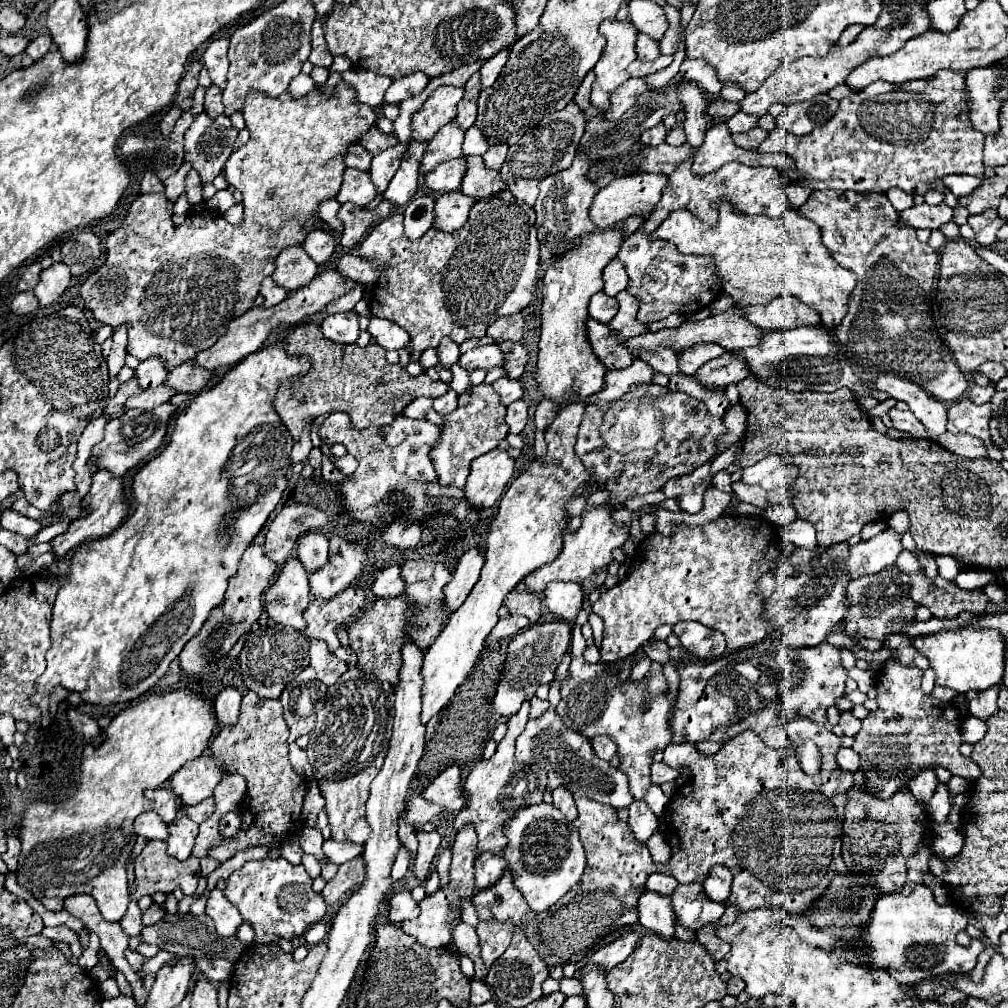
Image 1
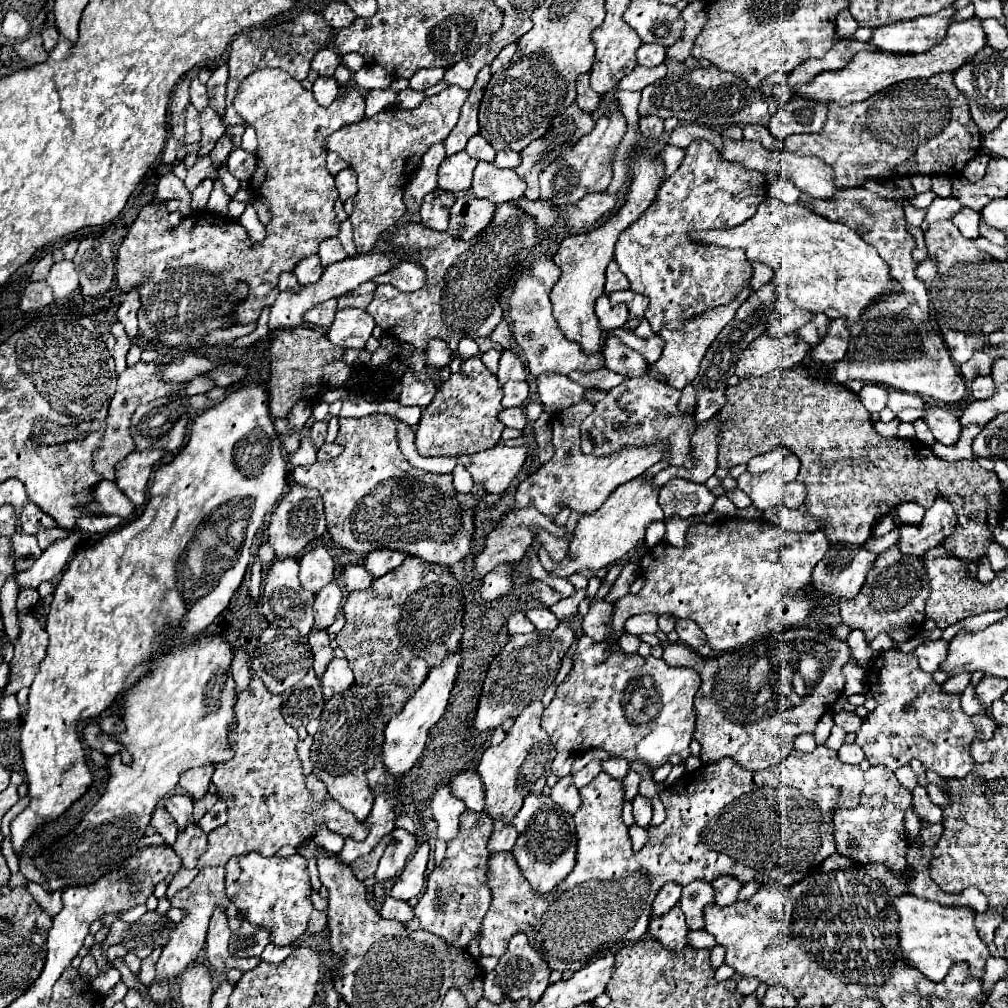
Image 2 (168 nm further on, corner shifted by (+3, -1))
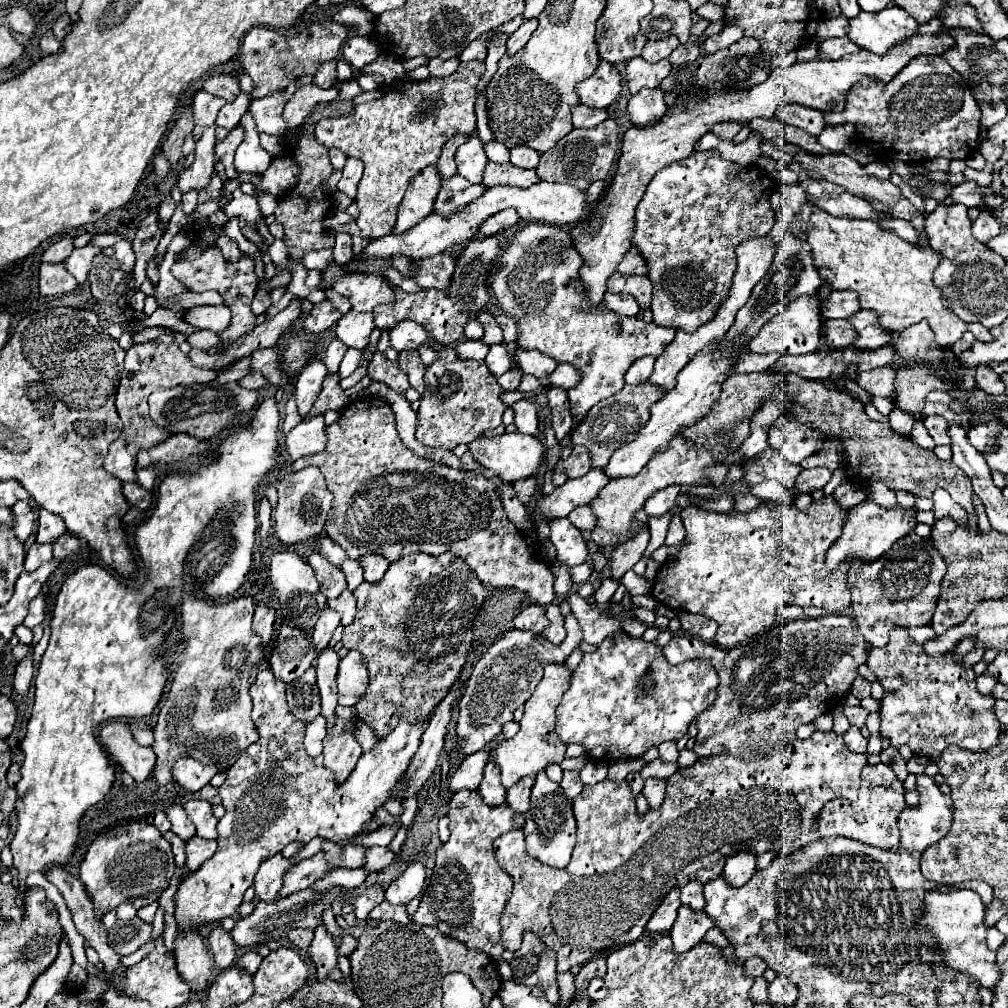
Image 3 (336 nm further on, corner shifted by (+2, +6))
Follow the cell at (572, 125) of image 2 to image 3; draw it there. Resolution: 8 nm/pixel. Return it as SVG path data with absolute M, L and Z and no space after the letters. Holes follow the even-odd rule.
M584 104L572 108L572 126L574 128L594 128L608 118L606 110L594 110Z

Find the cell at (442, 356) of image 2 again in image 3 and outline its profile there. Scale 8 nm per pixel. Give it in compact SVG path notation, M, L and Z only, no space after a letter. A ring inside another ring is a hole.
M406 320L404 324L398 324L396 328L390 330L390 344L398 352L400 350L416 350L420 346L432 344L432 338L424 326Z

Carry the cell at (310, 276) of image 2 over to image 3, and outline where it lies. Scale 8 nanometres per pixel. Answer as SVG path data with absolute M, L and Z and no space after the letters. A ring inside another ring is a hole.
M332 262L320 276L322 282L328 282L338 294L346 296L356 312L372 312L376 304L392 302L392 290L378 274L344 272L344 266Z

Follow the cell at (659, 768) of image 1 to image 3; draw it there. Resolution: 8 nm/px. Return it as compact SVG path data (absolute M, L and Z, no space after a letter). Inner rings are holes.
M662 742L658 746L660 750L660 760L662 762L676 762L678 760L678 748L676 748L676 742Z

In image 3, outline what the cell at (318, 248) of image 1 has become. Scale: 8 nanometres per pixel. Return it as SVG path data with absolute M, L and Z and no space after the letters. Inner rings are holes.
M346 232L336 234L336 246L334 246L332 252L334 252L334 262L336 264L348 264L352 260L352 256L354 256L350 234L346 234Z

